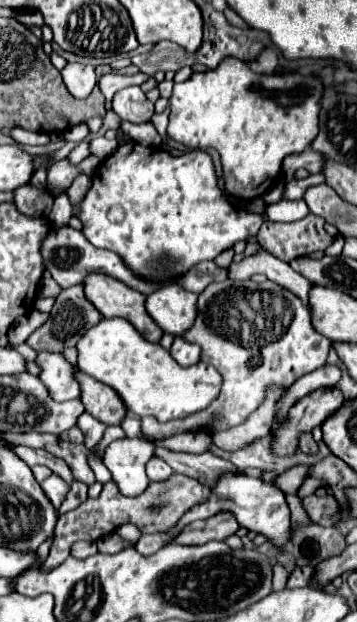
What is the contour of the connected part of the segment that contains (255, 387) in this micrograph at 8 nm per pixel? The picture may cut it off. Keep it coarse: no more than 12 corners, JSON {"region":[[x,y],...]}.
{"region":[[270,280],[212,282],[182,338],[224,382],[156,440],[242,424],[332,344]]}

